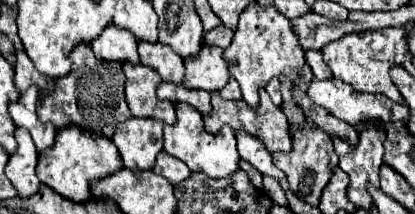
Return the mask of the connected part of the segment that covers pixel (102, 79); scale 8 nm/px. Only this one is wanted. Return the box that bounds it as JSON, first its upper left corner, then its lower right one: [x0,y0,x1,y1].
[38,43,132,137]

